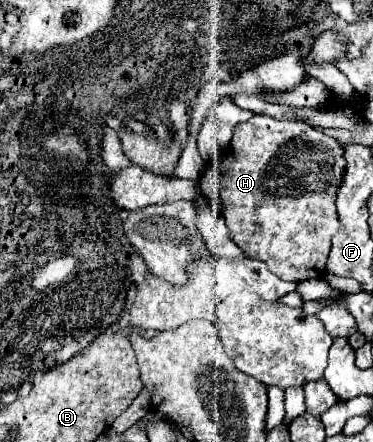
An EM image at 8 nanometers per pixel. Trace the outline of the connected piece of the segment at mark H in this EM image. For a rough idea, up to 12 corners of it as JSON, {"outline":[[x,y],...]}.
{"outline":[[257,114],[199,190],[287,282],[325,274],[343,146]]}

